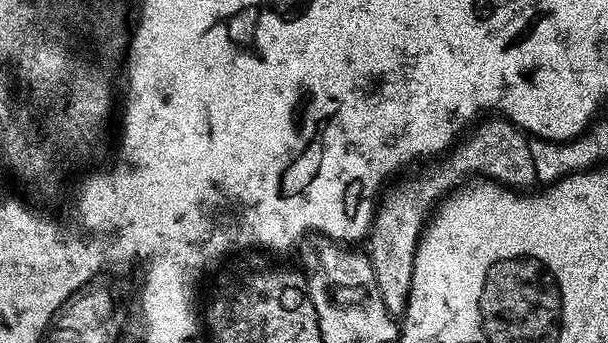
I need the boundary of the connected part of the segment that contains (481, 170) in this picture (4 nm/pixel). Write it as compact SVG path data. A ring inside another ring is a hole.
M498 115L480 120L442 158L443 177L415 177L412 181L396 180L378 198L375 217L371 220L371 231L365 238L365 252L371 260L373 275L377 279L377 291L381 291L381 303L385 303L385 311L389 311L392 317L402 318L407 306L419 236L423 233L429 214L436 203L446 198L453 187L460 184L458 181L462 177L470 178L472 175L497 181L516 191L530 190L537 180L532 156L529 155L529 145L528 134L517 128L512 121L505 121Z

